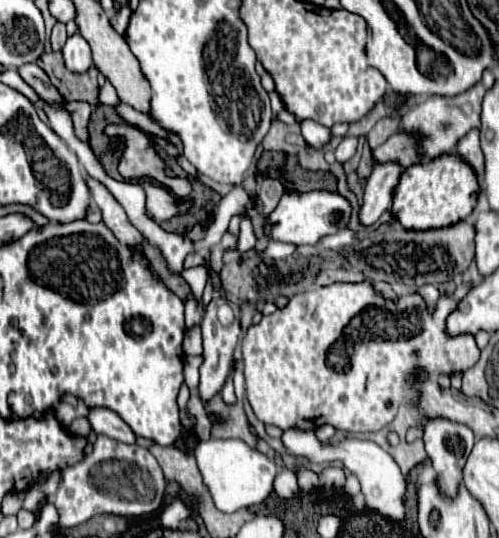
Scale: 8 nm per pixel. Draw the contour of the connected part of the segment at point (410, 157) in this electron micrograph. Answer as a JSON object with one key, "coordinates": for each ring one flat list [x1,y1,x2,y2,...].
{"coordinates":[[397,131,395,135,391,135,381,147,375,147,371,149,371,157,373,157,373,163,397,163,401,167,409,167,409,165,415,165,419,161,423,161,421,157,417,157,415,153,415,141,413,137]]}

